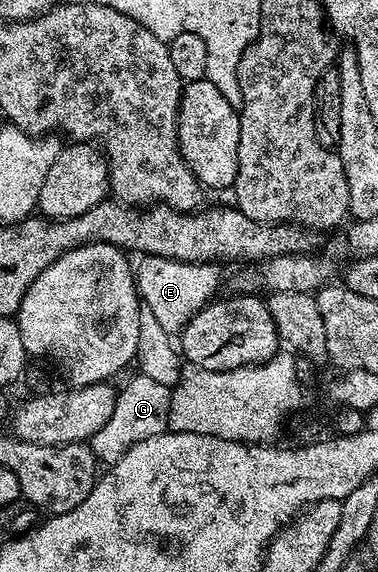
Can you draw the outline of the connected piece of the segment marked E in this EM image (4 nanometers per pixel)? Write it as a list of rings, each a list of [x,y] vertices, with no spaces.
[[[142,256],[136,264],[134,277],[142,304],[154,314],[163,331],[180,334],[193,313],[214,298],[221,281],[220,266],[216,262],[170,261],[166,257]]]

